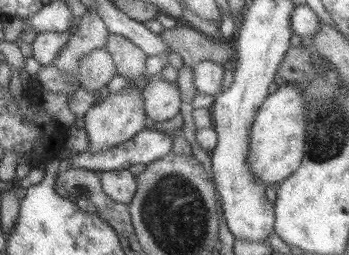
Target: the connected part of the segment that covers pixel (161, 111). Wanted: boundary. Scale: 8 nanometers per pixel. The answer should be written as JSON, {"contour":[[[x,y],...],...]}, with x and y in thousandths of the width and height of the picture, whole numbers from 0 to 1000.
{"contour":[[[461,298],[421,306],[410,345],[410,435],[433,478],[467,478],[516,435],[516,361]]]}

